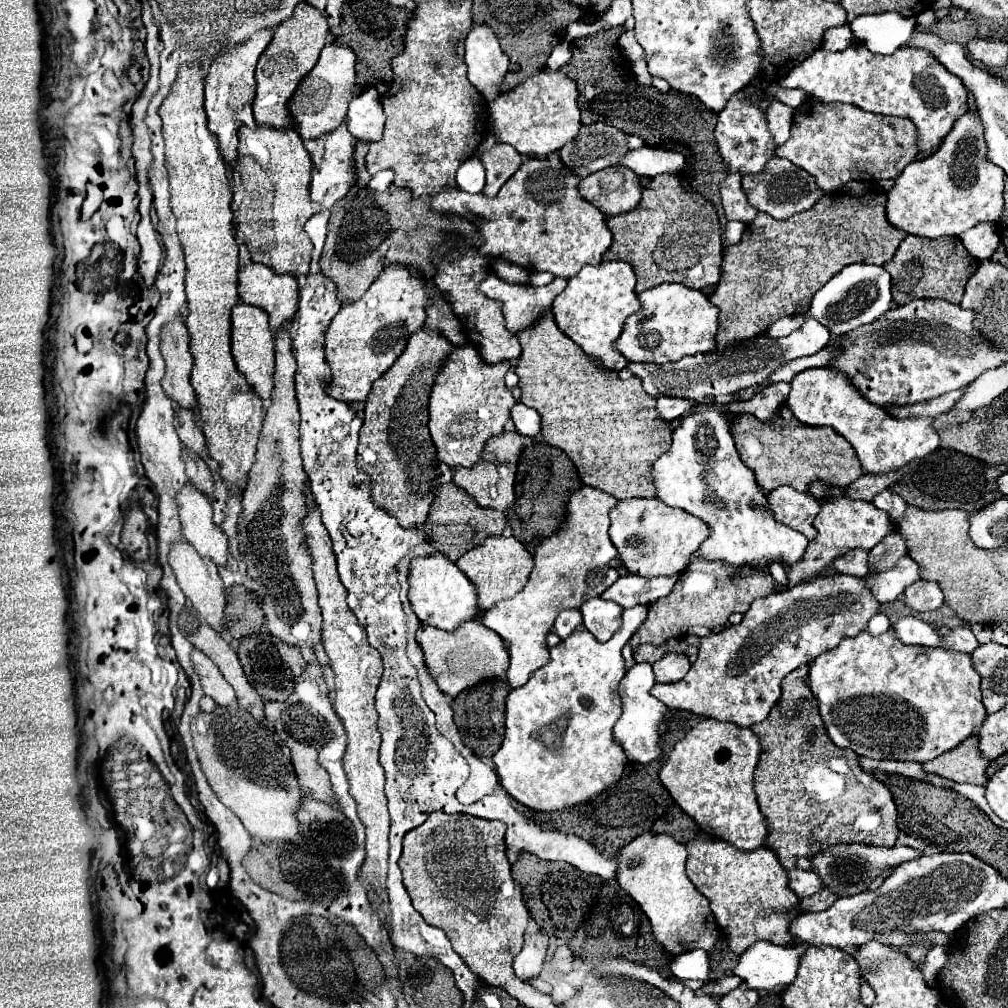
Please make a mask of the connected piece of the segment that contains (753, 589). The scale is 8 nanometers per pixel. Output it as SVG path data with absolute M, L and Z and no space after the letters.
M697 559L689 565L687 573L677 581L677 585L667 597L657 599L655 603L649 605L647 619L629 639L629 645L633 651L637 651L637 647L645 643L661 647L669 639L683 639L693 625L707 629L725 627L729 623L727 619L731 613L745 613L753 603L753 599L771 595L775 587L777 581L763 571L743 569L743 573L735 573L735 569L731 569L721 561Z

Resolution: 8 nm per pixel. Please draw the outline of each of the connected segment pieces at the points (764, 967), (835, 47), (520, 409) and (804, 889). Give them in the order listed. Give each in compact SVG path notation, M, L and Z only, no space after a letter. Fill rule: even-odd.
M757 941L747 949L737 967L733 969L749 989L771 991L775 987L787 987L797 977L797 965L801 955L809 945L773 945L767 941Z
M841 25L841 27L831 27L825 31L825 39L823 39L823 47L831 49L831 51L841 51L845 47L849 47L855 41L853 31L849 25Z
M517 403L513 409L511 409L511 419L515 423L515 429L521 433L521 435L531 435L531 437L537 437L542 428L542 422L540 415L537 415L535 409L523 405L523 403Z
M799 867L789 869L787 877L789 877L789 887L793 887L793 891L799 897L811 897L813 893L817 893L823 887L821 879L813 871L803 871Z

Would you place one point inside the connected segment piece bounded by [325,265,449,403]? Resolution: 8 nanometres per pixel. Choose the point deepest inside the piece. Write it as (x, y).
(366, 337)

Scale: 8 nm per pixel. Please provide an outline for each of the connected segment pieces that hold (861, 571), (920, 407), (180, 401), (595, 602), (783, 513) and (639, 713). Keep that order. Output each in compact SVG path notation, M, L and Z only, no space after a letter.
M851 549L845 555L839 555L839 559L835 559L833 567L839 573L845 575L855 575L855 577L865 577L869 573L869 563L867 563L869 551L863 549Z
M965 389L959 391L951 391L947 395L941 395L937 399L931 399L927 403L917 403L917 405L909 405L909 407L887 407L887 411L895 417L937 417L941 413L947 413L949 407L953 407L959 401L959 395L963 395Z
M179 317L163 327L161 353L167 363L167 373L163 377L163 389L183 409L197 409L197 395L191 387L191 369L193 355L189 351L189 333L185 321Z
M601 597L585 601L581 605L581 613L585 629L593 633L597 641L609 641L609 637L613 637L613 633L621 627L623 609Z
M779 487L769 493L769 505L777 521L801 531L809 541L815 539L813 519L821 511L821 501L809 491L795 491L791 487Z
M635 663L625 679L619 683L619 695L623 699L623 713L619 721L613 727L615 741L619 741L627 753L627 759L633 763L651 763L661 755L663 739L667 733L661 733L661 723L669 715L669 707L665 707L659 699L651 695L651 687L655 685L655 679L651 675L649 663Z

